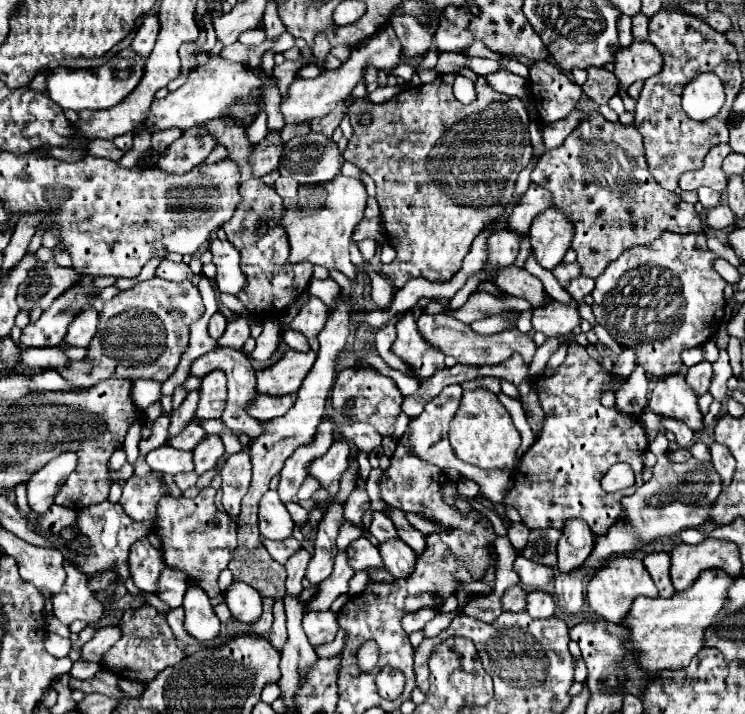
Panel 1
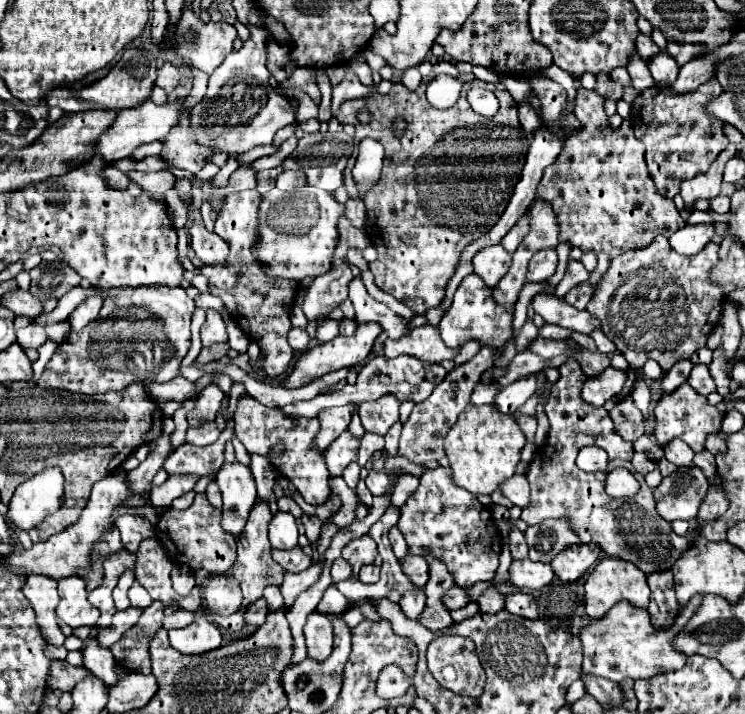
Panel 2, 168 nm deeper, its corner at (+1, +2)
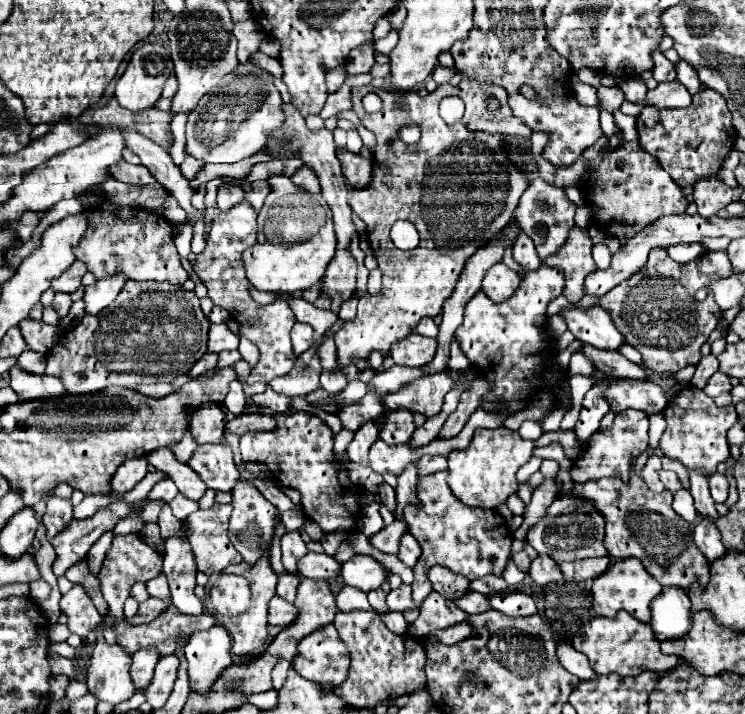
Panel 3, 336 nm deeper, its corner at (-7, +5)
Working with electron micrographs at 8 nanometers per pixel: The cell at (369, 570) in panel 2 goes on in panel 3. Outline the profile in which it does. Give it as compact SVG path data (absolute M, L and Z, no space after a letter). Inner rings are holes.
M383 581L383 585L379 589L375 589L375 591L369 593L369 601L373 605L373 611L377 611L377 613L387 613L389 611L387 605L385 605L385 597L387 597L389 591L391 591L389 581Z

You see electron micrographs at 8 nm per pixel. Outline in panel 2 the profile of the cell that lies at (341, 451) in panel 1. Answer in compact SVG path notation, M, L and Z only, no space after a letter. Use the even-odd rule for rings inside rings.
M343 432L327 450L325 450L325 460L327 468L333 476L341 476L347 464L357 462L359 452L359 438L355 438L351 432Z

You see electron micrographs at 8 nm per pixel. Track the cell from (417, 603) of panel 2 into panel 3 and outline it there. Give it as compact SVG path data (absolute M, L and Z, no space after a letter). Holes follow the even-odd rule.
M447 471L431 473L417 483L417 503L405 509L405 523L409 525L409 533L421 545L421 557L413 567L413 601L417 605L433 591L427 579L427 569L433 565L450 568L454 573L467 579L479 579L485 575L501 575L505 569L513 535L507 527L507 521L495 511L485 511L479 507L463 505L447 485Z

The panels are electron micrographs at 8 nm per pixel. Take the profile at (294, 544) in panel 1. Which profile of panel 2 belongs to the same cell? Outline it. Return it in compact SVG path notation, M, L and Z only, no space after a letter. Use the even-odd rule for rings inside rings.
M299 546L293 550L287 550L287 552L273 550L273 560L287 572L303 572L313 564L313 558L307 556Z

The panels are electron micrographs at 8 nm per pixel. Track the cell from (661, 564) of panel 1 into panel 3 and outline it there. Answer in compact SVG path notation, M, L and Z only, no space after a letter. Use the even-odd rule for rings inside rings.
M665 587L651 603L651 627L659 641L675 639L691 629L691 601L679 587Z

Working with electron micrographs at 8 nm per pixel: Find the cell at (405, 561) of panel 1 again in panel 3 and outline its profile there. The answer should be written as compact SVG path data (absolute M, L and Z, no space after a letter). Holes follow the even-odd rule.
M441 565L431 567L427 571L427 577L429 577L433 589L449 599L459 599L469 589L469 579L455 575L447 567L441 567Z

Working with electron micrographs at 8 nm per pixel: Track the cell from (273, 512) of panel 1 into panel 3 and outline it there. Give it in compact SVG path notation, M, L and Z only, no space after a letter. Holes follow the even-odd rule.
M289 531L281 537L281 551L283 551L283 565L287 571L297 573L297 561L307 553L305 541L301 539L301 531Z

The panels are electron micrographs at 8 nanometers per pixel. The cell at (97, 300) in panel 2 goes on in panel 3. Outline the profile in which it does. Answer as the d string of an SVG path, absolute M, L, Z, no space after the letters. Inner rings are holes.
M113 275L113 277L105 277L95 281L95 285L85 287L85 311L87 313L99 313L103 311L107 305L111 305L115 301L115 297L119 295L119 291L123 289L123 283L127 281L125 275Z

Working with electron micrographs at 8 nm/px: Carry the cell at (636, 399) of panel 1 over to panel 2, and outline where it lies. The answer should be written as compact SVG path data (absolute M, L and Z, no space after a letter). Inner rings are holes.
M631 392L626 395L623 402L615 404L615 407L609 414L611 414L611 420L615 424L615 432L623 438L623 440L629 440L629 442L635 442L639 436L643 436L645 432L645 424L643 424L643 412L635 408L633 400L631 400Z

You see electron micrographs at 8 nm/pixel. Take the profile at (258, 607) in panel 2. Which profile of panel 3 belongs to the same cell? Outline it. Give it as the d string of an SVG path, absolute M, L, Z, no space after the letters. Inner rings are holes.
M277 595L269 601L269 625L273 625L273 627L285 627L295 617L297 617L297 609L291 603L283 601Z

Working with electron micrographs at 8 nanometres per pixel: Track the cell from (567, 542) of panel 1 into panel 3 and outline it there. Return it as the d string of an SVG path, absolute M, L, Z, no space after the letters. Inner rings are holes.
M593 557L593 559L559 563L563 577L569 583L581 583L587 579L595 579L599 573L603 573L607 569L607 565L609 565L609 557Z

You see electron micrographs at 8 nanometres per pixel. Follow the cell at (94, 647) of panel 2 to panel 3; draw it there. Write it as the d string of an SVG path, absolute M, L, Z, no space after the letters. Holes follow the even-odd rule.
M131 533L131 535L115 535L113 537L113 545L107 551L105 561L103 561L103 567L99 571L101 591L103 591L103 597L105 597L107 605L109 605L109 611L105 615L105 621L107 623L103 623L103 637L105 637L105 641L109 645L117 643L115 641L115 621L123 621L125 619L125 615L123 615L123 603L129 597L131 587L137 581L143 581L145 583L145 581L157 577L161 573L161 563L163 563L163 555L157 553L157 551L153 551L147 543L143 543L137 533Z

